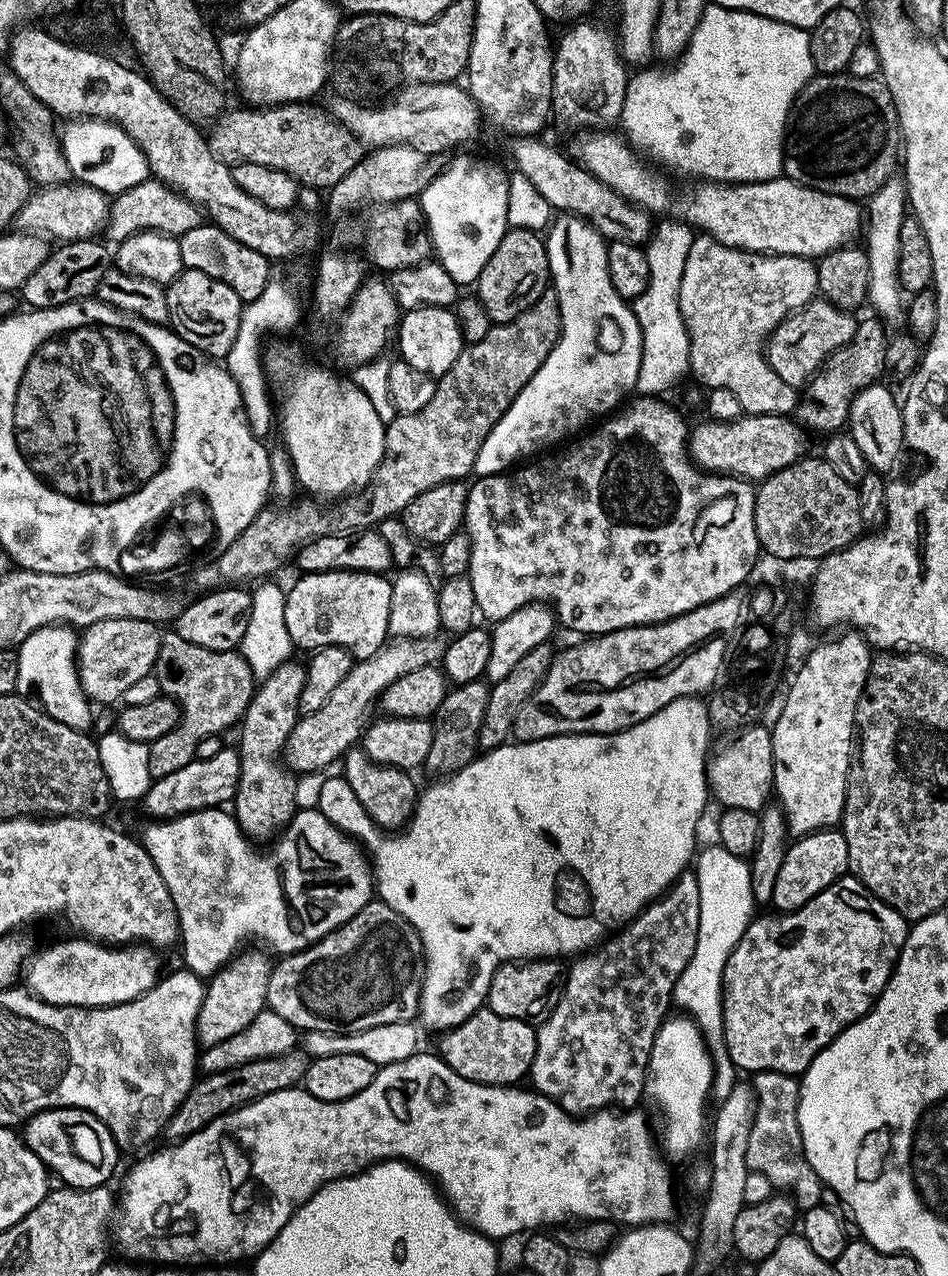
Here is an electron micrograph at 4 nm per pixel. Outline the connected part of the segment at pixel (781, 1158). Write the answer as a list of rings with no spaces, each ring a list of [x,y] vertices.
[[[757,1072],[750,1080],[756,1092],[756,1113],[750,1126],[750,1143],[746,1146],[746,1166],[749,1172],[770,1178],[773,1189],[787,1194],[796,1201],[797,1209],[821,1207],[820,1199],[825,1190],[814,1166],[804,1153],[802,1134],[796,1111],[800,1101],[800,1080],[781,1072]]]

